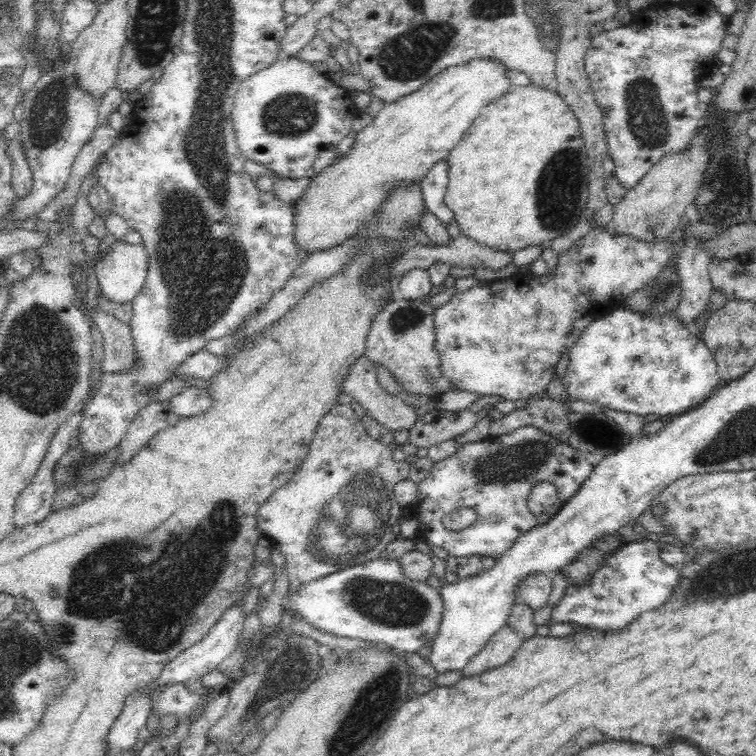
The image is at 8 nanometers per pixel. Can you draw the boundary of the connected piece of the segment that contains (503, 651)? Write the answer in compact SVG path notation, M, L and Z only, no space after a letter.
M508 625L500 628L491 636L486 646L470 659L469 664L461 671L463 676L472 678L472 676L478 676L507 664L526 640L521 636L522 634L512 630Z

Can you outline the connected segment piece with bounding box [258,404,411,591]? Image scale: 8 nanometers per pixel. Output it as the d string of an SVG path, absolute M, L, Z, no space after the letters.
M351 404L332 407L312 439L308 457L292 478L274 491L268 502L264 502L258 514L260 530L284 556L290 591L299 584L318 580L341 568L379 558L385 546L396 540L396 524L402 507L396 501L393 488L400 480L408 479L410 469L408 462L394 460L388 445L368 435Z

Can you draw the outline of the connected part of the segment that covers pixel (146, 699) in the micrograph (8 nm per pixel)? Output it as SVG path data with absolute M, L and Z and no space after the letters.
M152 695L129 697L120 716L114 720L108 736L106 747L111 754L130 749L143 736L146 719L152 713Z

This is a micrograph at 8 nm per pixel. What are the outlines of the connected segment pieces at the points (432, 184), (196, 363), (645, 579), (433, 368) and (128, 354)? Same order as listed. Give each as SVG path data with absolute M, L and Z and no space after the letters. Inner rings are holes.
M447 159L436 162L420 181L427 210L444 225L450 224L455 217L445 203L448 181Z
M205 348L194 352L188 356L176 370L175 376L193 376L194 378L204 378L210 380L219 370L225 369L229 363L228 360L221 356L214 355Z
M642 540L620 546L596 572L590 574L590 584L578 586L578 588L567 585L561 600L551 612L550 622L569 622L580 627L615 631L630 624L641 612L661 607L677 587L680 578L679 566L672 566L660 559L661 545L661 543L651 540Z
M427 299L391 300L372 320L366 338L365 356L375 366L384 366L409 395L429 396L438 402L441 396L455 390L454 384L442 373L440 351L436 349L434 310Z
M88 304L84 306L82 312L89 314L104 338L102 372L119 373L131 369L135 365L135 348L130 327L100 308L95 310Z

